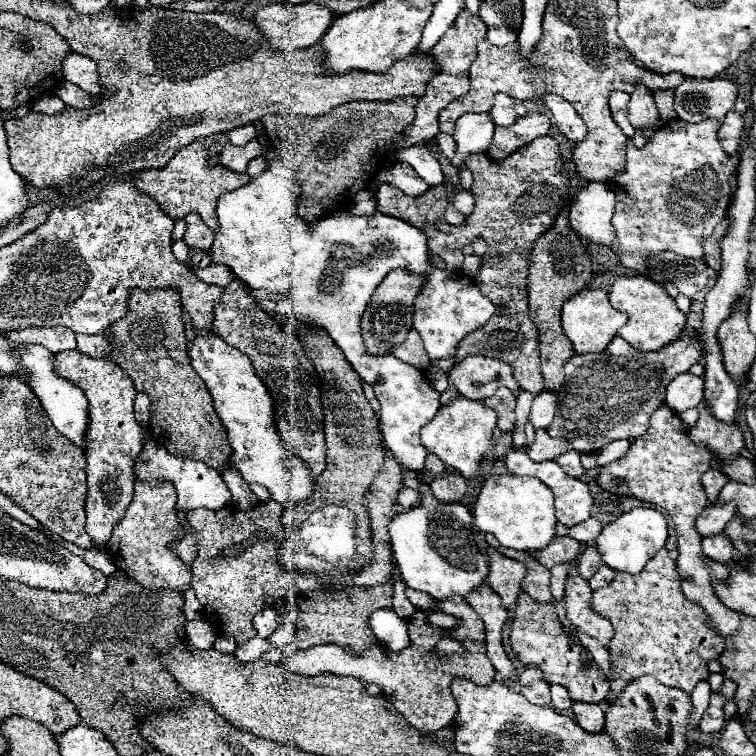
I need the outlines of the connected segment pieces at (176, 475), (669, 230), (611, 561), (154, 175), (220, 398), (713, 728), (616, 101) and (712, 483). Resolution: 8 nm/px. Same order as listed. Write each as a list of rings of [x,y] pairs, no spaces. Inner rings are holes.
[[[152,440],[144,444],[138,460],[134,460],[134,480],[142,480],[142,482],[148,482],[148,484],[172,482],[176,486],[176,492],[178,492],[176,508],[184,510],[184,512],[190,512],[194,508],[208,508],[208,510],[216,512],[216,510],[226,508],[226,504],[232,502],[230,490],[224,484],[220,472],[216,472],[214,468],[210,468],[204,462],[172,456],[164,446],[160,446]]]
[[[676,118],[666,122],[644,148],[634,148],[632,142],[628,144],[626,168],[614,178],[610,186],[616,192],[616,214],[612,218],[616,240],[612,250],[626,268],[642,272],[644,258],[656,256],[666,250],[682,254],[686,258],[702,258],[704,240],[714,232],[716,224],[724,218],[724,212],[728,208],[732,192],[730,176],[736,170],[736,164],[726,156],[718,142],[718,128],[718,120],[702,120],[698,124],[690,124]]]
[[[634,508],[622,514],[616,522],[602,528],[596,544],[602,556],[602,562],[608,564],[612,570],[638,574],[646,566],[646,562],[666,544],[666,520],[654,508]]]
[[[192,142],[184,146],[182,150],[176,152],[176,156],[160,170],[140,170],[140,172],[130,172],[130,182],[138,192],[144,192],[152,200],[158,202],[162,212],[166,216],[178,220],[184,218],[190,212],[196,212],[202,216],[206,226],[210,230],[218,232],[218,218],[216,218],[216,202],[222,194],[232,192],[240,186],[244,186],[250,180],[248,174],[238,174],[230,172],[228,168],[222,168],[220,164],[212,166],[210,164],[210,152],[202,142]]]
[[[198,336],[189,352],[192,368],[208,386],[208,392],[214,398],[216,414],[228,432],[228,442],[234,450],[232,464],[240,470],[242,478],[252,484],[262,484],[270,490],[272,500],[288,506],[304,504],[314,488],[314,480],[310,480],[310,468],[282,448],[278,442],[278,430],[274,428],[274,400],[270,392],[266,392],[262,380],[254,382],[254,366],[248,356],[240,350],[228,346],[218,336]]]
[[[724,680],[722,688],[718,692],[712,692],[710,704],[706,712],[702,714],[702,720],[699,723],[699,730],[703,733],[720,732],[726,724],[724,714],[724,704],[734,696],[736,684],[732,680]]]
[[[622,90],[610,92],[610,112],[612,112],[612,118],[622,128],[622,132],[628,138],[632,138],[636,130],[634,130],[634,126],[628,120],[628,100],[630,100],[628,92],[622,92]]]
[[[708,470],[704,476],[702,476],[702,486],[706,490],[706,496],[708,496],[708,502],[712,504],[714,498],[718,496],[718,492],[722,490],[724,484],[728,484],[730,478],[726,474],[722,474],[720,470]]]

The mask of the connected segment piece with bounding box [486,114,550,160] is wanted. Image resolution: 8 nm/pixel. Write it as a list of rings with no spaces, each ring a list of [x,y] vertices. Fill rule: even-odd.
[[[532,114],[532,116],[520,116],[516,122],[508,128],[498,126],[492,138],[492,144],[488,148],[488,156],[492,160],[502,160],[514,150],[522,148],[524,144],[532,142],[538,136],[546,136],[550,130],[550,118],[546,114]]]

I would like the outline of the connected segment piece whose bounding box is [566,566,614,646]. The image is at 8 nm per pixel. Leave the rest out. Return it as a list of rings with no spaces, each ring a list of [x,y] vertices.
[[[576,566],[570,568],[566,582],[566,616],[576,628],[596,638],[602,646],[608,646],[614,636],[614,628],[606,618],[590,610],[590,594],[592,590],[588,582],[578,576]]]

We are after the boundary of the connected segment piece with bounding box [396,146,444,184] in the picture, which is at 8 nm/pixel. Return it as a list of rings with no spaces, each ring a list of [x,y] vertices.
[[[420,146],[404,148],[397,153],[396,160],[410,164],[418,176],[422,180],[426,180],[428,184],[444,182],[444,174],[442,174],[442,168],[440,168],[436,156],[432,152],[428,152],[426,148],[420,148]]]

